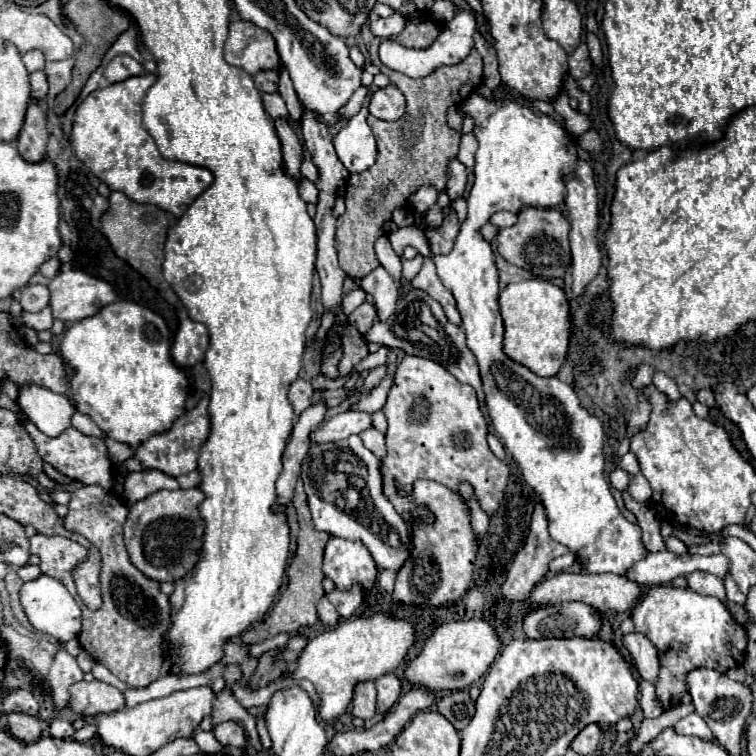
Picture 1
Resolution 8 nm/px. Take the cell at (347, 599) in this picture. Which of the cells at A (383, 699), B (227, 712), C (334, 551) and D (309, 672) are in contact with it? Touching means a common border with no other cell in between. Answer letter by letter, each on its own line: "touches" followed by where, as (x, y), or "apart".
A: apart
B: apart
C: touches (350, 589)
D: touches (354, 616)

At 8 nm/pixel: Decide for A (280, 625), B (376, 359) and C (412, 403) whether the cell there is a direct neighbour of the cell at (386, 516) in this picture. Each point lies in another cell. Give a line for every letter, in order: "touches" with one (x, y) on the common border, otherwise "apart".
A: touches (311, 518)
B: apart
C: touches (387, 498)

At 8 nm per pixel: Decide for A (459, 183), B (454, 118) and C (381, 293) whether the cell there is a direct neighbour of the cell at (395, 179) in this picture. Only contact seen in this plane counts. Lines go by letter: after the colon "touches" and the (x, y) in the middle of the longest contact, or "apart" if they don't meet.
A: touches (446, 171)
B: touches (446, 118)
C: touches (370, 271)

